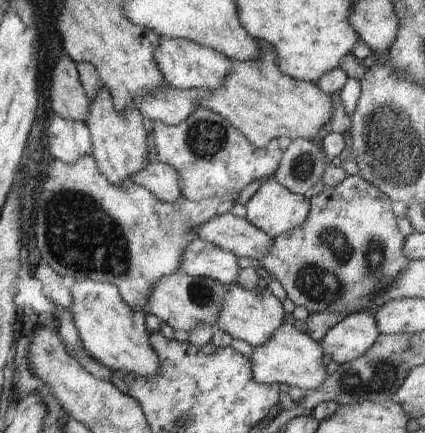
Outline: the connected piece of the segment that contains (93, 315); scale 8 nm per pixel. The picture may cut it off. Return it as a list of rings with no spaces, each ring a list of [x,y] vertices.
[[[84,280],[70,288],[72,294],[72,318],[84,348],[105,367],[124,374],[136,374],[140,378],[156,378],[160,374],[160,358],[150,346],[143,310],[132,310],[124,303],[114,284]]]

